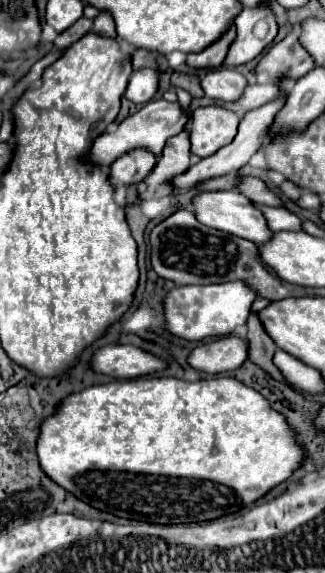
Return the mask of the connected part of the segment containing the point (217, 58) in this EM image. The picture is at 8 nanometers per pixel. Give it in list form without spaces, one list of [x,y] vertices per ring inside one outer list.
[[[232,26],[228,30],[228,34],[224,34],[224,38],[220,38],[220,42],[208,46],[208,50],[202,50],[200,54],[188,54],[186,64],[190,68],[218,68],[218,66],[222,66],[224,56],[228,52],[228,46],[232,44],[232,40],[236,36],[234,32],[236,32],[236,28]]]

